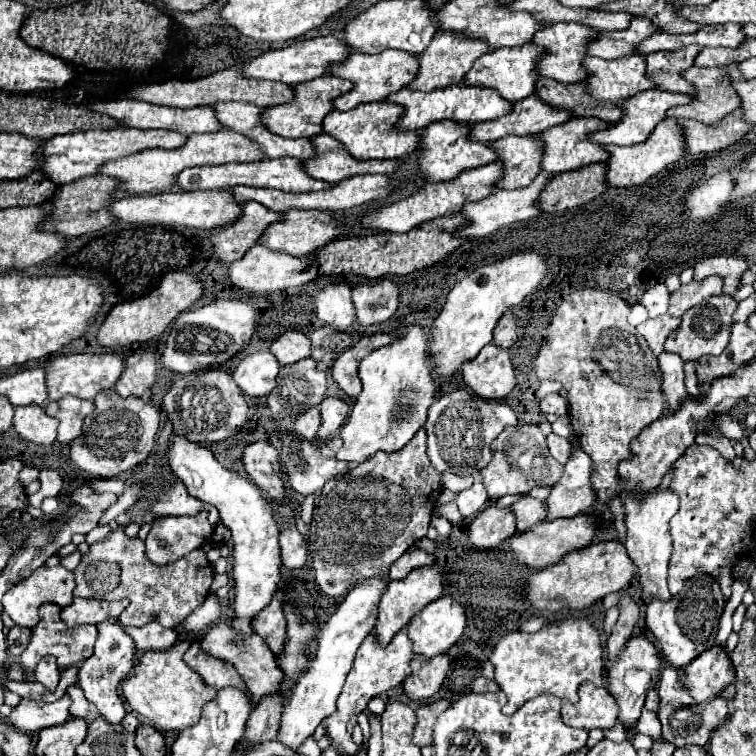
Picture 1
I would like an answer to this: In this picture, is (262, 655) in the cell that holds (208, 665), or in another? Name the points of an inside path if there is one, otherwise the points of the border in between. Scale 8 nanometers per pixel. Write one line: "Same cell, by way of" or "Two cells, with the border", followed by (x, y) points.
Two cells, with the border (200, 639), (204, 652), (214, 655), (216, 658), (230, 661), (234, 665), (241, 679), (245, 682), (245, 688)

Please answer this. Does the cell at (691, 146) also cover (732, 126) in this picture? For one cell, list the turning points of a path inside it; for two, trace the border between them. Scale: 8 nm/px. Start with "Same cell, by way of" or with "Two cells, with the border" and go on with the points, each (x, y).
Same cell, by way of (717, 144)

